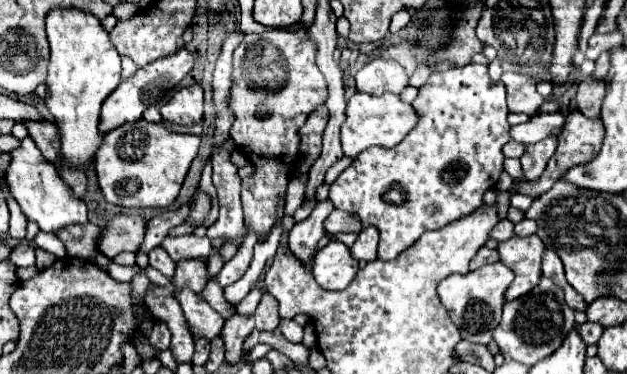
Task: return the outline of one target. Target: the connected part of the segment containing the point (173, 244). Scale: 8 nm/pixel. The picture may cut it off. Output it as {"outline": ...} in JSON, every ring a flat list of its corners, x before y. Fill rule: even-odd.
{"outline":[[194,234,188,236,178,236,178,238,164,238,162,248,170,254,170,258,174,262,182,262,182,260,206,260,212,252,212,244,210,240,198,238]]}

